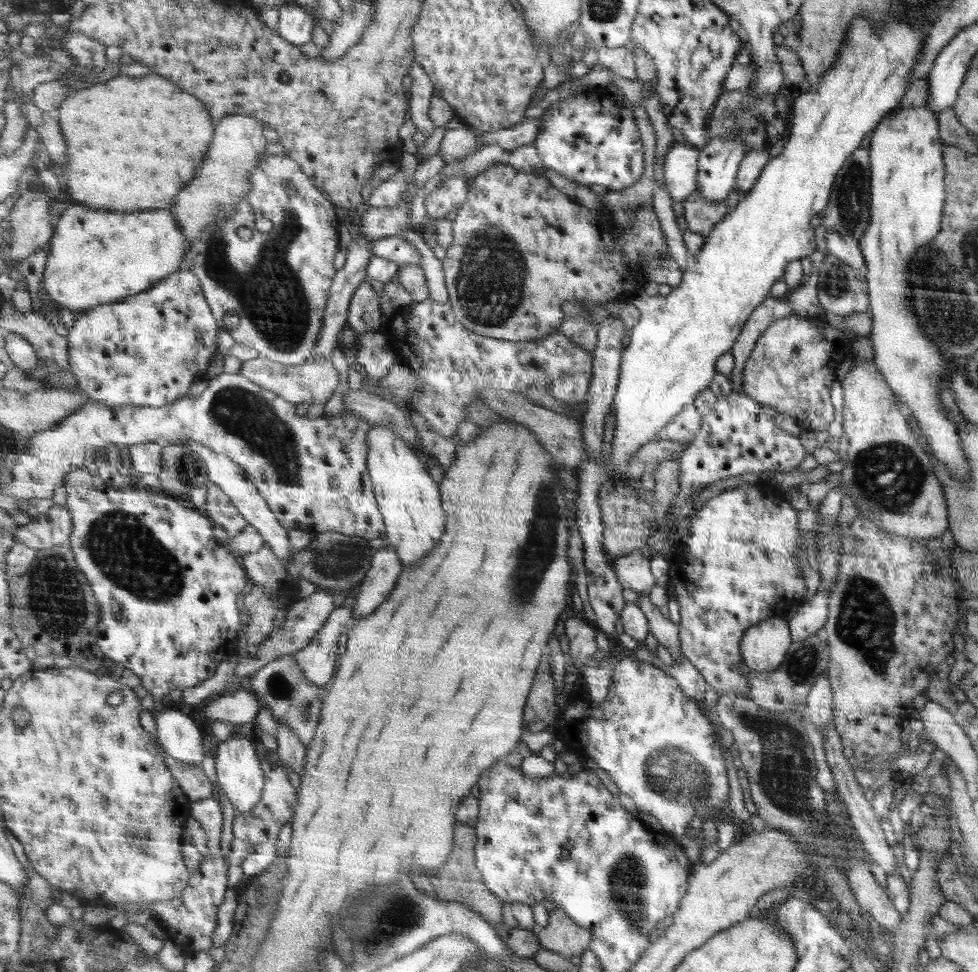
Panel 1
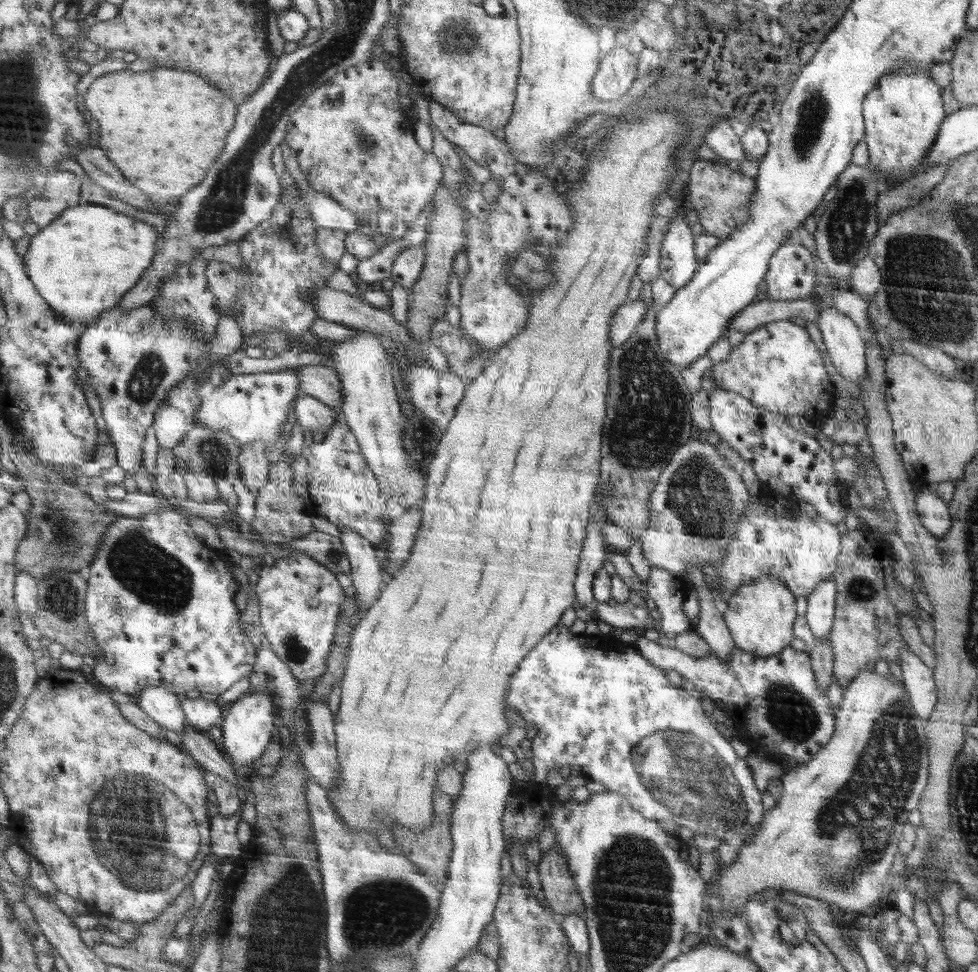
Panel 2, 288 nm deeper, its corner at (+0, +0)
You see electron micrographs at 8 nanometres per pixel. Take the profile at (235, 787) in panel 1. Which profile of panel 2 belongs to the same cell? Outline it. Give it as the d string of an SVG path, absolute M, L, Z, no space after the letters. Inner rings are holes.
M265 692L241 696L231 706L227 706L227 714L221 722L221 730L223 730L221 740L227 750L227 756L231 758L231 762L235 766L251 768L255 764L255 760L259 760L259 758L263 758L263 754L267 754L267 748L271 746L271 738L273 738L275 714L277 714L277 708L273 704L273 698Z

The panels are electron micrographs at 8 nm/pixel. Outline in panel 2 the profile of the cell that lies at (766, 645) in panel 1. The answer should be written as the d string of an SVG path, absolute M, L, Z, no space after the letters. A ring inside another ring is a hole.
M759 578L749 586L741 586L737 596L723 606L723 620L739 650L751 654L751 658L773 658L795 638L791 636L791 624L795 624L793 594L777 578Z

